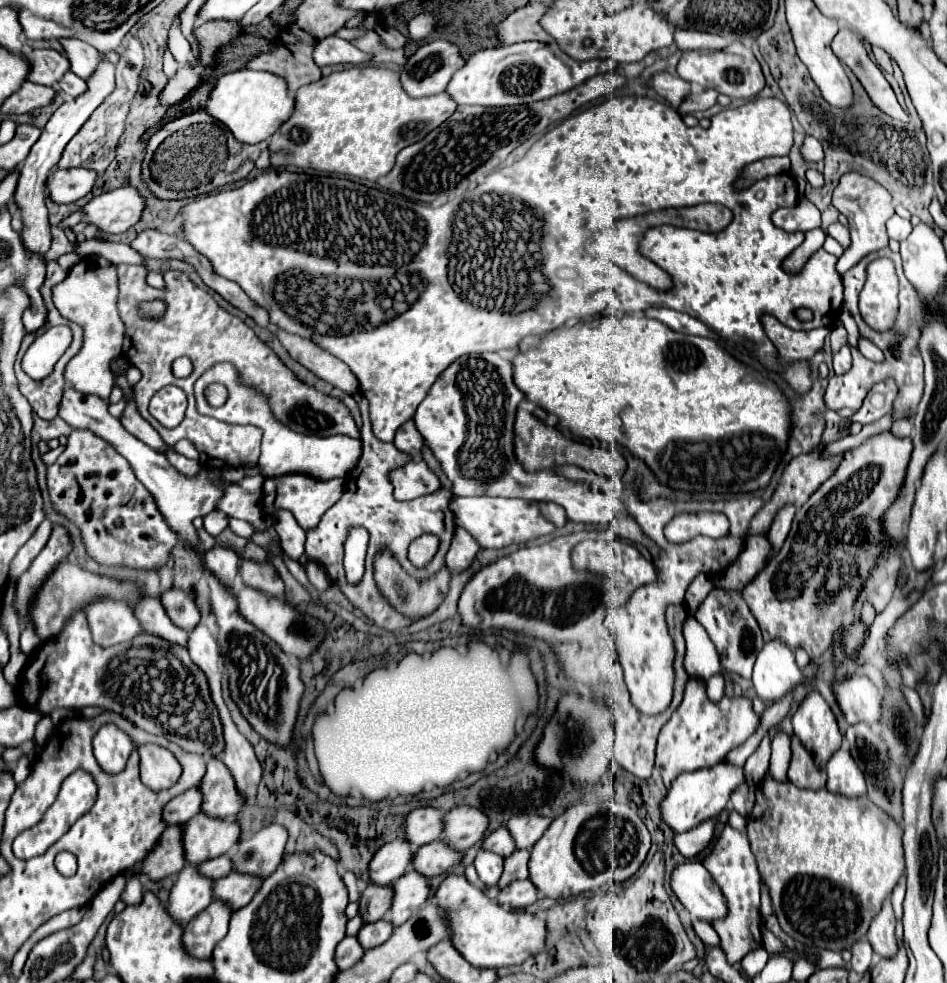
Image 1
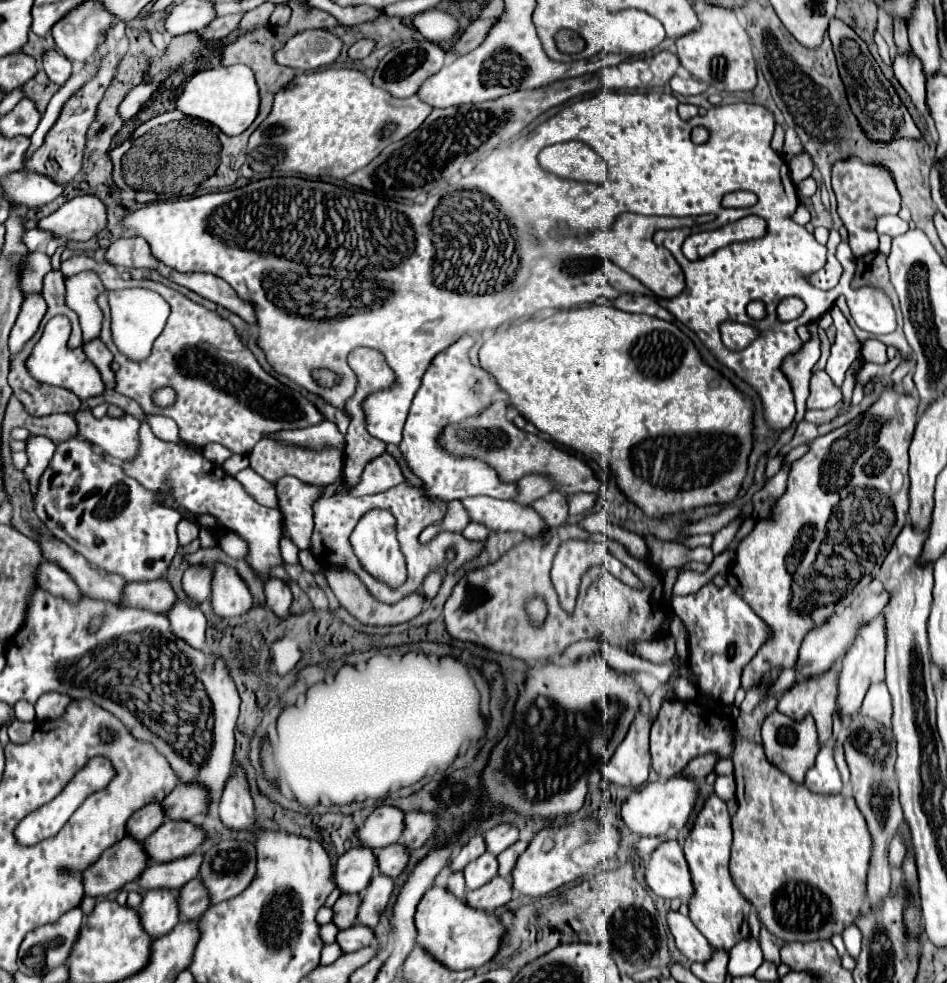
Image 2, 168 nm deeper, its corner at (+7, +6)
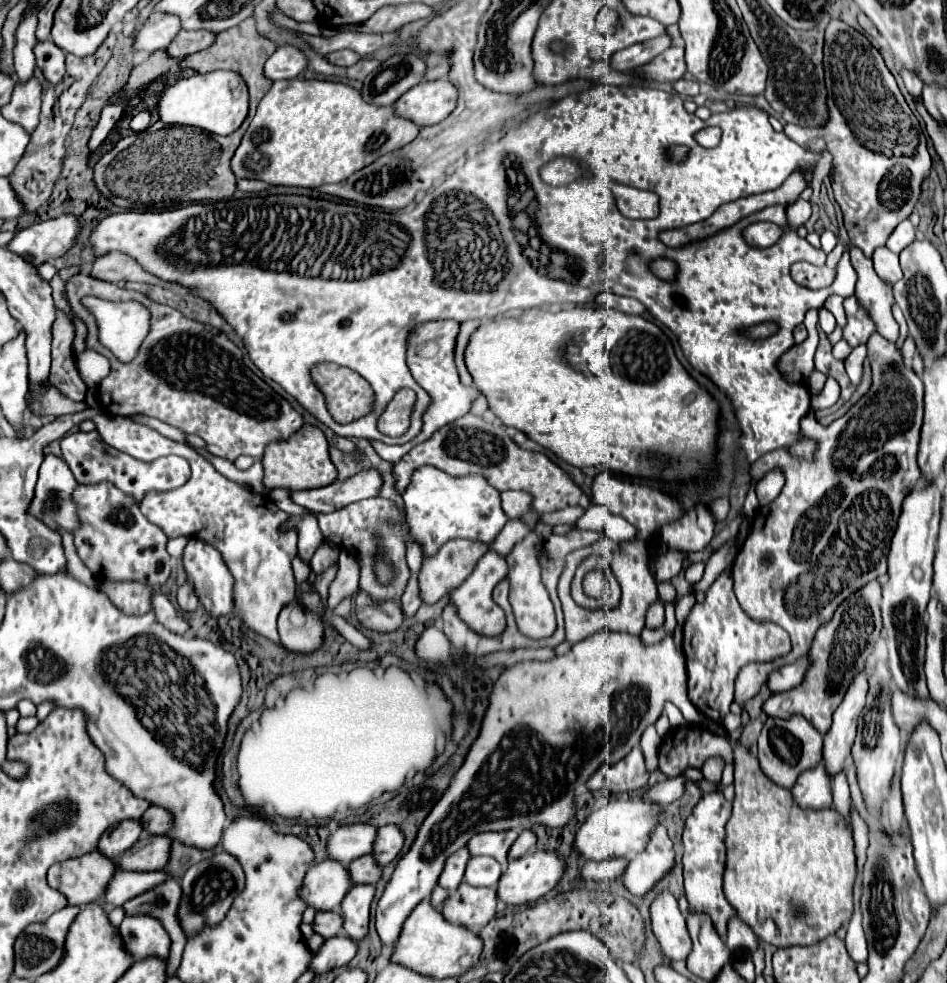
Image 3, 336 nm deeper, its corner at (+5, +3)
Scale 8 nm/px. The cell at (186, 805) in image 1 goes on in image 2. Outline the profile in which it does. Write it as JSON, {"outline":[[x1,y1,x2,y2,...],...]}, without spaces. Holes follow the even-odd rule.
{"outline":[[159,802,147,804,145,808,137,810,129,820,129,834,137,840,149,838,165,820,165,810]]}

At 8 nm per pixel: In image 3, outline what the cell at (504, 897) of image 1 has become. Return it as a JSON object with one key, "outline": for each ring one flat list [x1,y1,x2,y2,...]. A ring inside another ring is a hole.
{"outline":[[463,881,457,889,449,891,441,913,449,923,479,931,493,919,495,905,495,887,473,887]]}

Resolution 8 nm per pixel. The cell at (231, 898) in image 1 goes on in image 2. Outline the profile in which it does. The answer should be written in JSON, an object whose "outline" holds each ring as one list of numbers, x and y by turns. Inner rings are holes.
{"outline":[[199,878,191,880,189,884,185,884,185,888,179,890,179,904,181,904,181,918,197,920,197,916,207,912,211,904,207,886]]}

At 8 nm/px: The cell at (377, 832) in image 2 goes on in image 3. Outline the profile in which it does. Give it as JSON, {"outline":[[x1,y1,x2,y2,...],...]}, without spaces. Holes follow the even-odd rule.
{"outline":[[367,823,339,825,339,829,327,837,327,857,347,867,353,859,367,855,371,851,375,831,377,829]]}

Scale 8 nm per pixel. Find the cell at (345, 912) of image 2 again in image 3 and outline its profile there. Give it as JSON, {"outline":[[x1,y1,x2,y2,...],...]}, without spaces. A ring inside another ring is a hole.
{"outline":[[319,911,315,913,315,919,313,919,313,931,321,937,335,937,339,935,341,931,341,919,339,919,339,913,335,911]]}

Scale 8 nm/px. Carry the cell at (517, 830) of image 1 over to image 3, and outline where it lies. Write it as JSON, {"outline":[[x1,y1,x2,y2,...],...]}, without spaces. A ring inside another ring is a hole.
{"outline":[[507,829,497,833,479,833,467,841,467,849,471,855,489,855,497,859,501,865,507,863,507,851,517,839,521,829]]}

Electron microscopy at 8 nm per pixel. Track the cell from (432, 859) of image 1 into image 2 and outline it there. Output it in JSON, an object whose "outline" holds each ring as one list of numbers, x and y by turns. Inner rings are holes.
{"outline":[[391,844,389,848,383,848,377,852,379,870,391,878,397,878,405,872,409,864,409,848,405,844]]}

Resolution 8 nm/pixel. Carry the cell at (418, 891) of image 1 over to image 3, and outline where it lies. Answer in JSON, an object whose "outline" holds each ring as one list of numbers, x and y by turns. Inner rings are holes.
{"outline":[[353,885,339,905,343,931,349,939,359,941,369,931,369,907,375,895,373,885]]}

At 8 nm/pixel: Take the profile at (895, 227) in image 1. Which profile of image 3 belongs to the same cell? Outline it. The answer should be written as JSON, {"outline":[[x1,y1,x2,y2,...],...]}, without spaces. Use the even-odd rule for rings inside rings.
{"outline":[[905,219,903,223,897,225,897,229,891,233,889,241,887,241,887,247,893,251,893,253,901,253,907,245,911,245,915,241,915,227,909,219]]}

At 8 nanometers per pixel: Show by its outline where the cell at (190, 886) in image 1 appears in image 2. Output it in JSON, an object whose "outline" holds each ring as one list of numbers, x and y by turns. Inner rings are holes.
{"outline":[[169,888,149,890,143,896,143,902,139,906,139,916,141,916,143,928,145,928,145,932,149,932,149,936,153,936,153,938,165,936,181,920,177,892,169,890]]}

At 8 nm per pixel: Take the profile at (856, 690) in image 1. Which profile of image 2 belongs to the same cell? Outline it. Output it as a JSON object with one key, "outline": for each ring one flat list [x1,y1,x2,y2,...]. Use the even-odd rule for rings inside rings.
{"outline":[[885,682,873,684,869,688,859,714,875,718,877,722,881,722,885,726,891,726,891,696,889,696]]}

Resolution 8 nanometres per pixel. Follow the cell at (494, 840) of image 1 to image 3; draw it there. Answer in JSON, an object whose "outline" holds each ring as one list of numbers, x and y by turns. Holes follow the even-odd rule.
{"outline":[[463,847,463,849,459,849,459,851,455,851,453,855,451,855,451,859,447,859,445,861,445,867,443,867,443,871,441,871,441,875,439,875,439,885,441,887,445,887,445,889,455,889,455,887,459,887,459,883,463,881,463,871,465,871,465,867,467,867,467,859,469,859,471,855,469,855,469,851]]}

